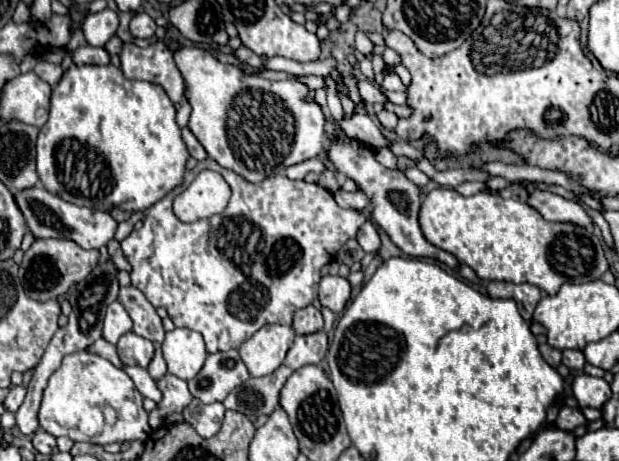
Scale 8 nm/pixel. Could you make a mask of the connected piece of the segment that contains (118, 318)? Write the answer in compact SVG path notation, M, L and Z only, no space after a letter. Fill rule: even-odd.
M114 301L112 305L108 305L106 317L104 317L104 339L110 343L116 343L120 339L120 335L132 331L132 319L126 313L126 309L122 307L122 303Z

